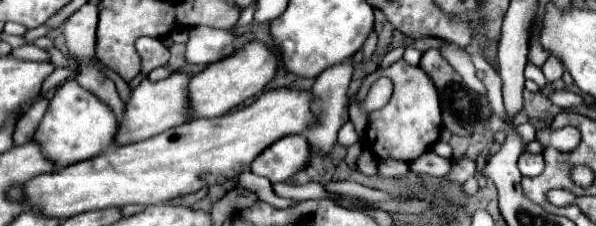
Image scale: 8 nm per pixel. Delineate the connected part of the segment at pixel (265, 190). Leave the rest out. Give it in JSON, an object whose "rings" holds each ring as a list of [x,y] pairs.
{"rings":[[[242,171],[242,175],[238,175],[238,187],[256,193],[260,201],[266,201],[266,203],[270,203],[274,207],[290,207],[290,205],[294,205],[294,201],[278,197],[274,193],[270,181],[266,181],[264,177],[258,177],[258,175],[250,173],[250,171]]]}

